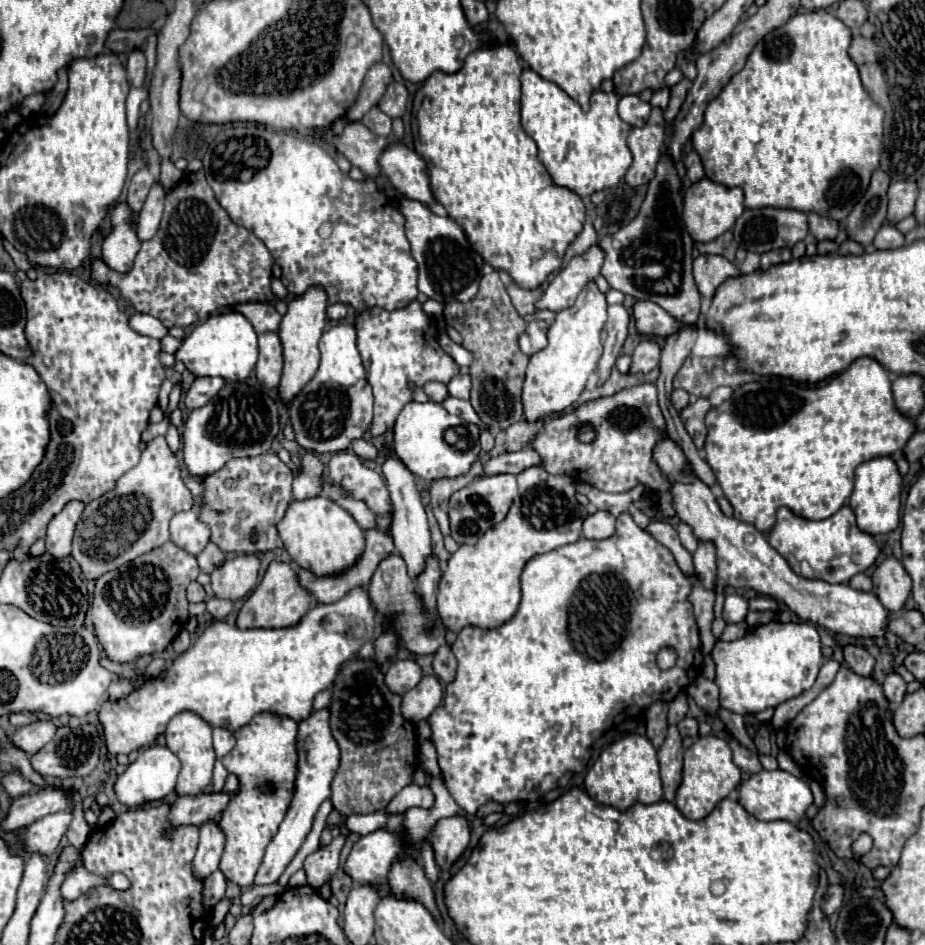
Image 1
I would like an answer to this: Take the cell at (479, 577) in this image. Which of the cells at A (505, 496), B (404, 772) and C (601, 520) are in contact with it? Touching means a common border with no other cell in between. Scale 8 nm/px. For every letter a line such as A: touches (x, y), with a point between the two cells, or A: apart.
A: touches (499, 521)
B: apart
C: touches (582, 522)

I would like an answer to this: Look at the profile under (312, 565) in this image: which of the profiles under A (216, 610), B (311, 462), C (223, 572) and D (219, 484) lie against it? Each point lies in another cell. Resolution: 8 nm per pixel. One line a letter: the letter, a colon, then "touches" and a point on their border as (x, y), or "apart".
A: apart
B: touches (307, 498)
C: apart
D: touches (280, 521)

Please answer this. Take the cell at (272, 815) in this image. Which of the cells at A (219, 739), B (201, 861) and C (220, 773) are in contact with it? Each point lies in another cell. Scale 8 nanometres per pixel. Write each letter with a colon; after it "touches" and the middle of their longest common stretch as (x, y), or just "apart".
A: touches (232, 748)
B: touches (224, 843)
C: touches (223, 765)

